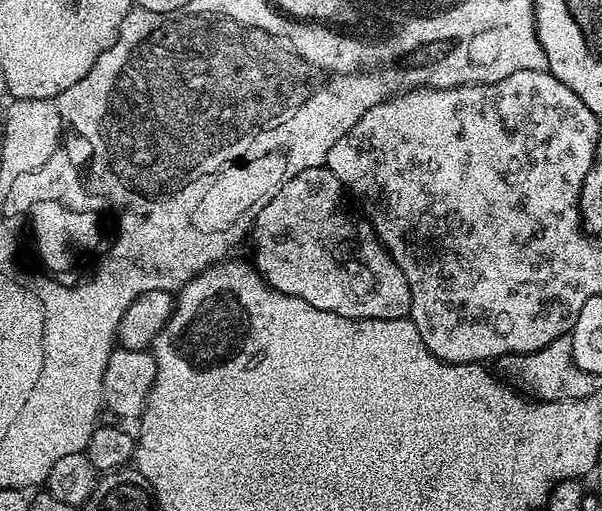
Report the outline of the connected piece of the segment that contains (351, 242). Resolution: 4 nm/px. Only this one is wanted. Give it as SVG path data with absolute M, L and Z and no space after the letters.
M326 165L322 167L310 167L301 173L297 173L297 177L285 181L283 188L273 197L273 201L269 201L269 205L258 208L259 211L255 218L255 226L253 228L253 240L255 239L255 259L253 258L253 266L255 270L262 275L265 282L267 282L267 286L272 291L280 291L286 295L301 297L301 301L309 301L309 305L313 305L322 311L337 313L341 317L349 317L350 319L408 318L411 314L411 294L409 293L409 281L405 281L405 273L401 273L401 269L393 261L391 254L383 247L383 242L376 235L375 228L367 222L366 218L360 217L358 214L355 216L343 204L343 195L345 199L345 188L343 184L337 181L335 174Z

